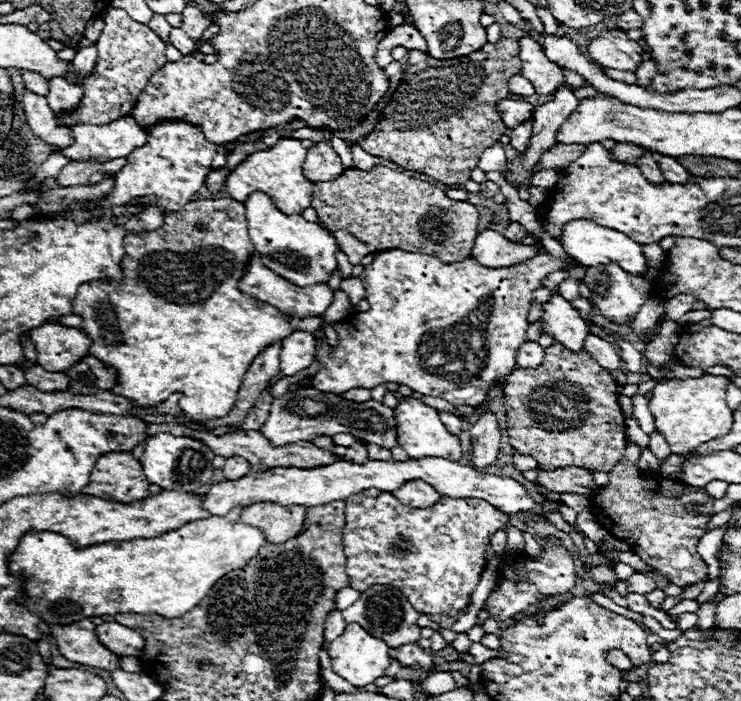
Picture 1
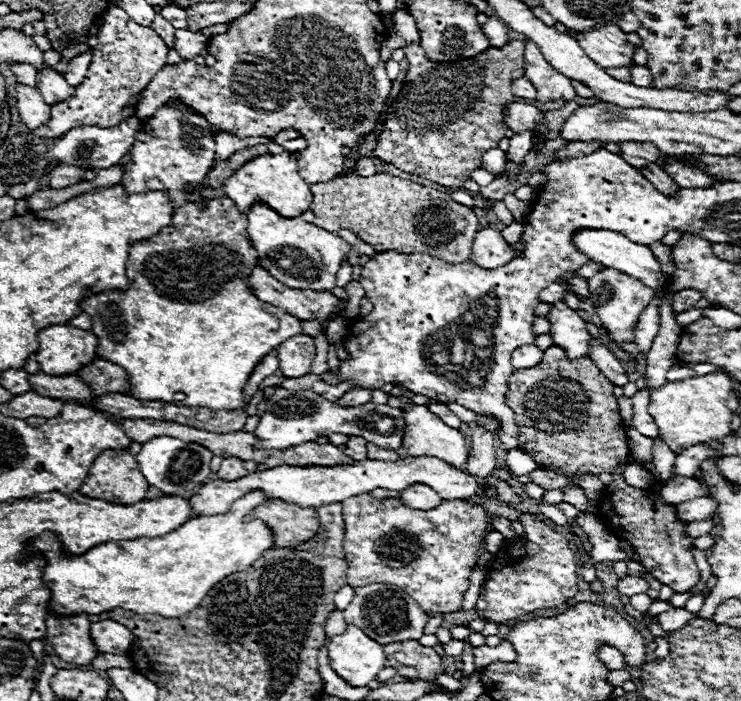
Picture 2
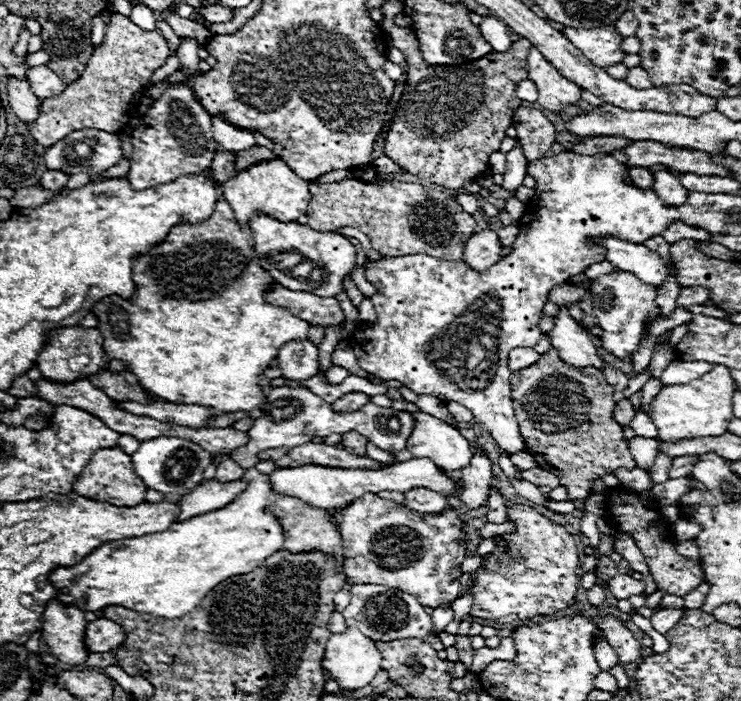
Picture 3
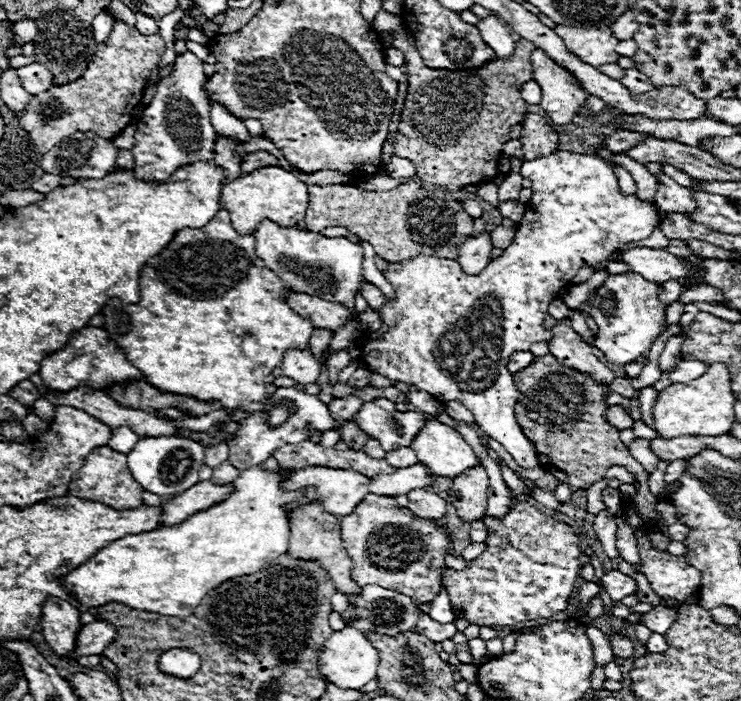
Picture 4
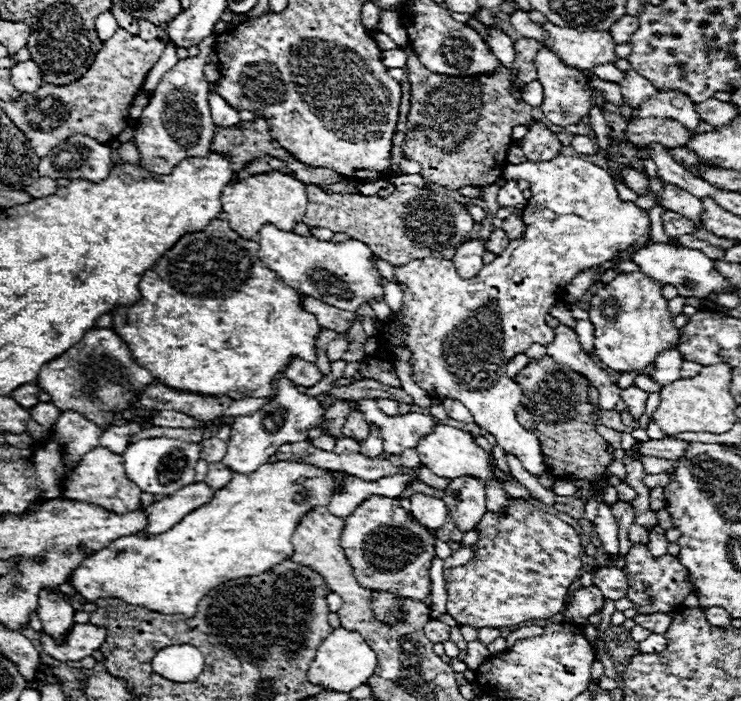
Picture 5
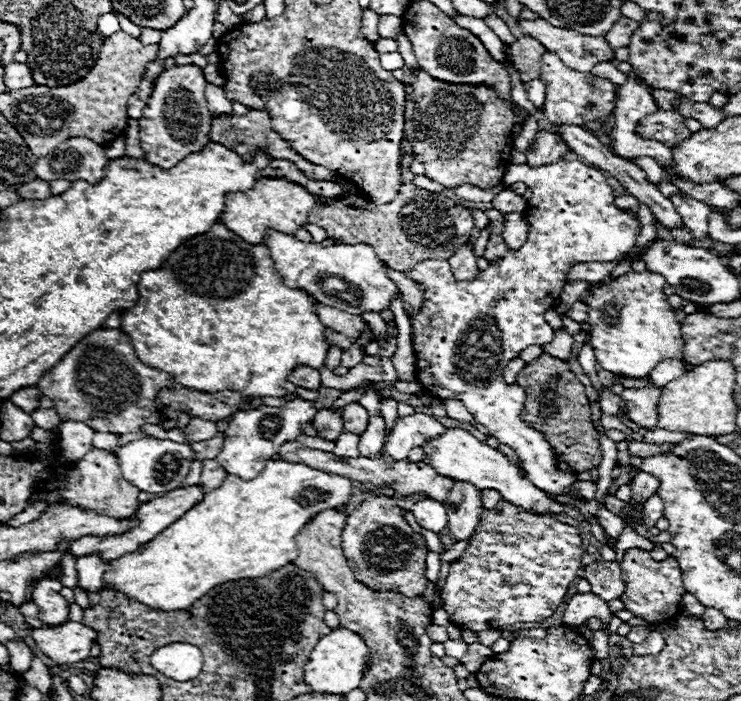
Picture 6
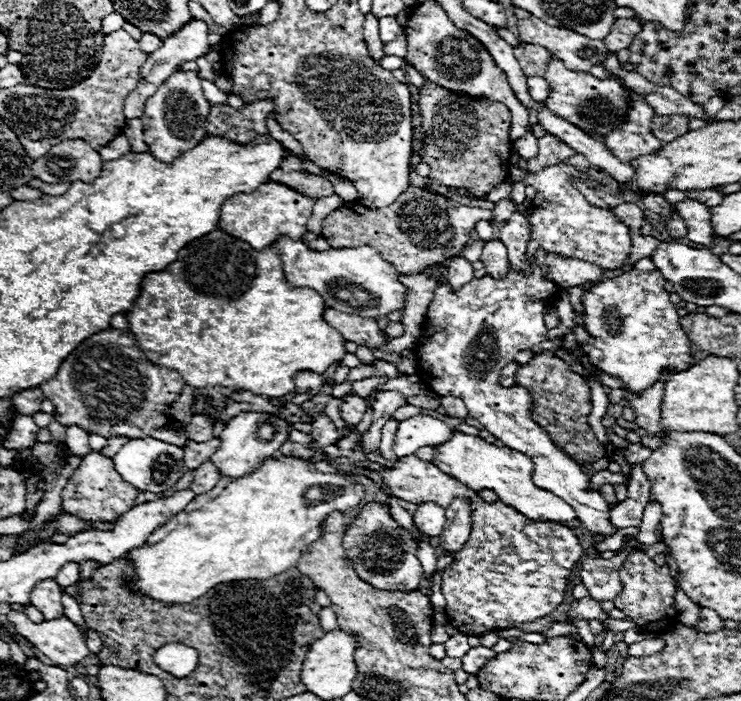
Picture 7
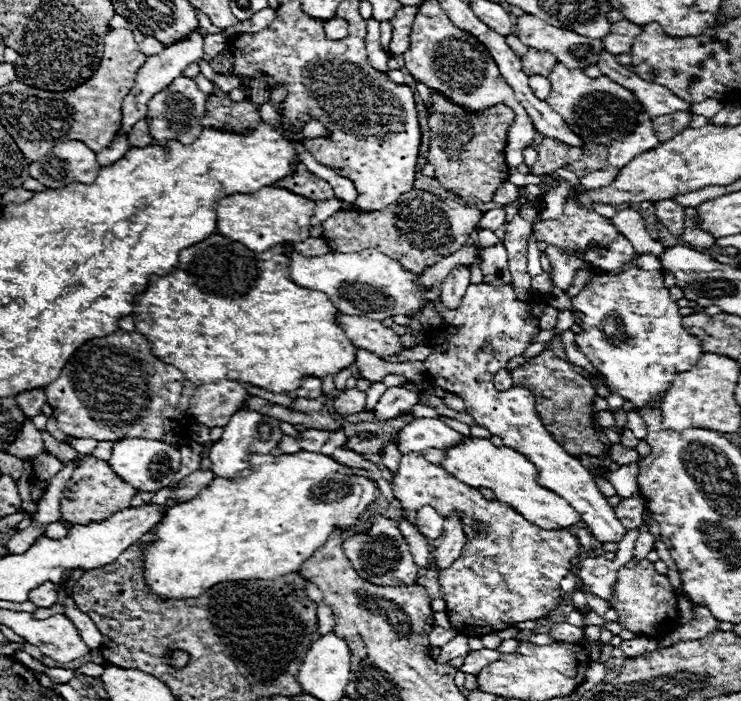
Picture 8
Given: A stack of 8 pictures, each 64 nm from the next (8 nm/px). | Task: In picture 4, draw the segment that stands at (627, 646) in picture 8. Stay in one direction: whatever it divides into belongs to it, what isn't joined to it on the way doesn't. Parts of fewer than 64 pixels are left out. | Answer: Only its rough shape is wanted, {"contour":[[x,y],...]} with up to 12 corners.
{"contour":[[652,632],[646,646],[648,652],[664,652],[668,642],[662,634]]}

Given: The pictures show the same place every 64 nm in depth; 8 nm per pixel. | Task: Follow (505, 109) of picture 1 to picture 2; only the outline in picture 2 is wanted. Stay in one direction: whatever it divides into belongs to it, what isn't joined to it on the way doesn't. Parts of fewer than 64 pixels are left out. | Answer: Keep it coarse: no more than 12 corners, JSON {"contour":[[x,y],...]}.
{"contour":[[508,104],[508,128],[534,132],[542,110],[532,104]]}

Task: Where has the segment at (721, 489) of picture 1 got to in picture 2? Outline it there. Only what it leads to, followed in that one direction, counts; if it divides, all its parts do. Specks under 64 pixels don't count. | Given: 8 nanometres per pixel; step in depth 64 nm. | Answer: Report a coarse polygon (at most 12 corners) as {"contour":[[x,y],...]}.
{"contour":[[693,478],[665,481],[661,500],[678,505],[711,496],[710,488]]}

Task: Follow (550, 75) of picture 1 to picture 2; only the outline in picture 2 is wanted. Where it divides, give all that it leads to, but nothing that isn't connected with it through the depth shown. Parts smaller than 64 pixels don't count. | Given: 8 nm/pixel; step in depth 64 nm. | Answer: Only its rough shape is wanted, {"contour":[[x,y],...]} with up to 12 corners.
{"contour":[[526,40],[524,76],[538,102],[574,100],[572,82]]}

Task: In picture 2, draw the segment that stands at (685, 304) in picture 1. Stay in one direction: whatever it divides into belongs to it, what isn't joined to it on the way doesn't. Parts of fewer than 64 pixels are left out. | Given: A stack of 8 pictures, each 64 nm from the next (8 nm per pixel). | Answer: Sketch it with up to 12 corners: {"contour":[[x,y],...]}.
{"contour":[[690,288],[676,292],[674,314],[690,310],[702,300],[698,290]]}

